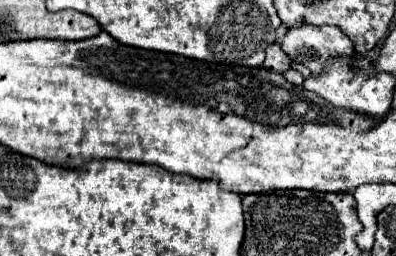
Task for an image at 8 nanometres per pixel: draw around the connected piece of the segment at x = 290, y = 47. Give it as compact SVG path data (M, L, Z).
M298 25L290 27L280 41L280 47L296 63L306 65L312 73L320 73L324 61L336 55L354 53L352 41L336 27Z

